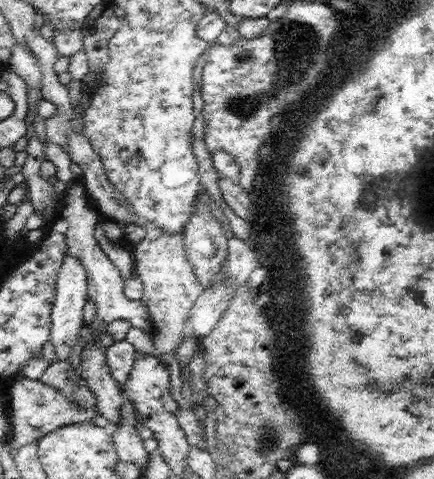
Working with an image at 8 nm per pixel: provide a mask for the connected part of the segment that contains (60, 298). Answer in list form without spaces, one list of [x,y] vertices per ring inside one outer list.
[[[66,252],[57,276],[57,291],[52,311],[53,325],[50,340],[55,345],[55,352],[57,358],[60,360],[69,358],[71,347],[78,340],[76,336],[78,336],[78,329],[83,322],[82,308],[84,308],[89,294],[87,290],[87,270],[82,259],[75,254]]]

